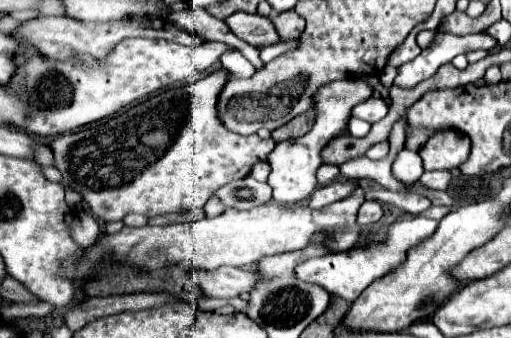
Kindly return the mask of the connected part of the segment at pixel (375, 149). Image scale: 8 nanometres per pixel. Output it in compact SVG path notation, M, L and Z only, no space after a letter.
M388 140L371 146L369 152L367 152L367 154L369 154L369 160L381 160L381 158L385 158L389 150L388 146Z

